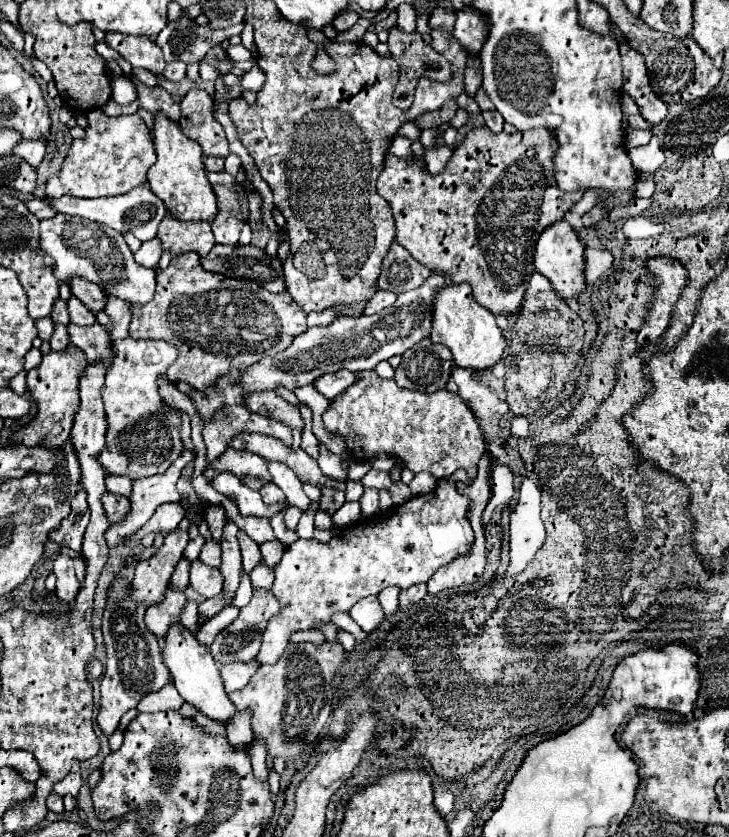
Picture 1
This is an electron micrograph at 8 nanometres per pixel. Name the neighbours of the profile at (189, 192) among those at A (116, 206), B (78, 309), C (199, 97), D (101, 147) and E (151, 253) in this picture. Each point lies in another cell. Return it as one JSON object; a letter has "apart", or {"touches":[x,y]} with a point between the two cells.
{"A":{"touches":[157,195]},"B":"apart","C":{"touches":[191,139]},"D":{"touches":[153,163]},"E":"apart"}

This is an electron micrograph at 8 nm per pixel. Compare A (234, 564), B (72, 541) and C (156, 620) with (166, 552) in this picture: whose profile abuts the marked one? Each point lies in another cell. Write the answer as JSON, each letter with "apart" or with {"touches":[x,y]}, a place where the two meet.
{"A":"apart","B":"apart","C":{"touches":[162,598]}}

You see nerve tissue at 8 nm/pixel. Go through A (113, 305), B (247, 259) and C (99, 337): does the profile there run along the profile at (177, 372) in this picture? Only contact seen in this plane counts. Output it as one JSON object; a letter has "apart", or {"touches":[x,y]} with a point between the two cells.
{"A":{"touches":[130,320]},"B":{"touches":[238,278]},"C":"apart"}

